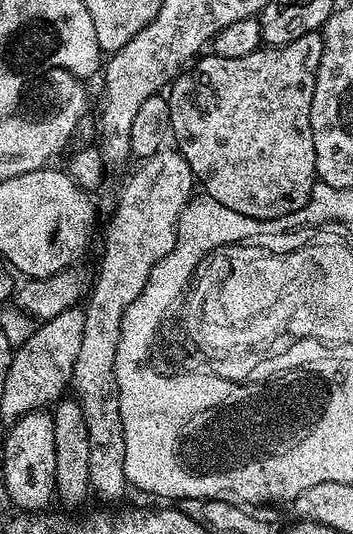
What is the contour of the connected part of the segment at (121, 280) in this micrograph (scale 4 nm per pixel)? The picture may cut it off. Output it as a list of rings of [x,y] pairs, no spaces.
[[[164,147],[140,165],[143,166],[124,183],[115,214],[111,217],[99,278],[94,278],[83,309],[85,335],[81,335],[81,352],[77,355],[77,363],[73,363],[70,384],[74,400],[79,402],[85,415],[85,427],[89,427],[89,483],[92,490],[103,497],[119,497],[129,489],[123,466],[125,435],[121,427],[119,388],[115,378],[115,356],[123,316],[127,304],[141,295],[151,269],[175,246],[179,213],[192,200],[194,189],[197,189],[189,163],[185,163],[174,148]]]

